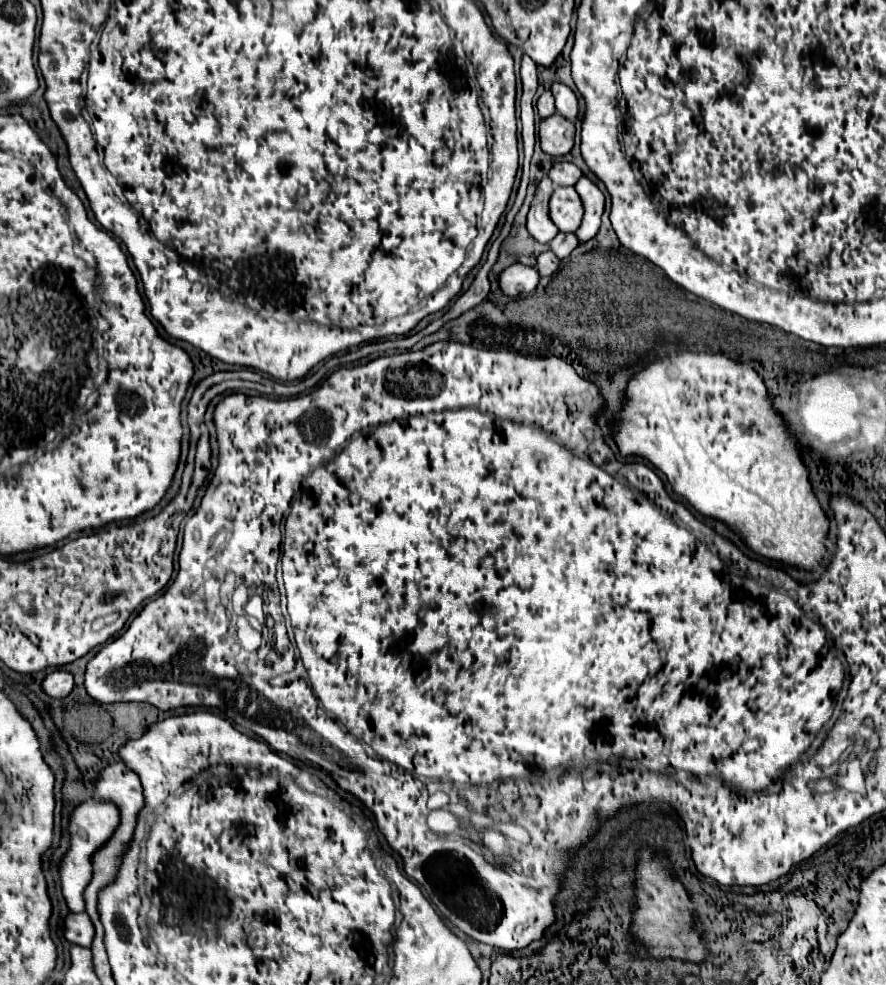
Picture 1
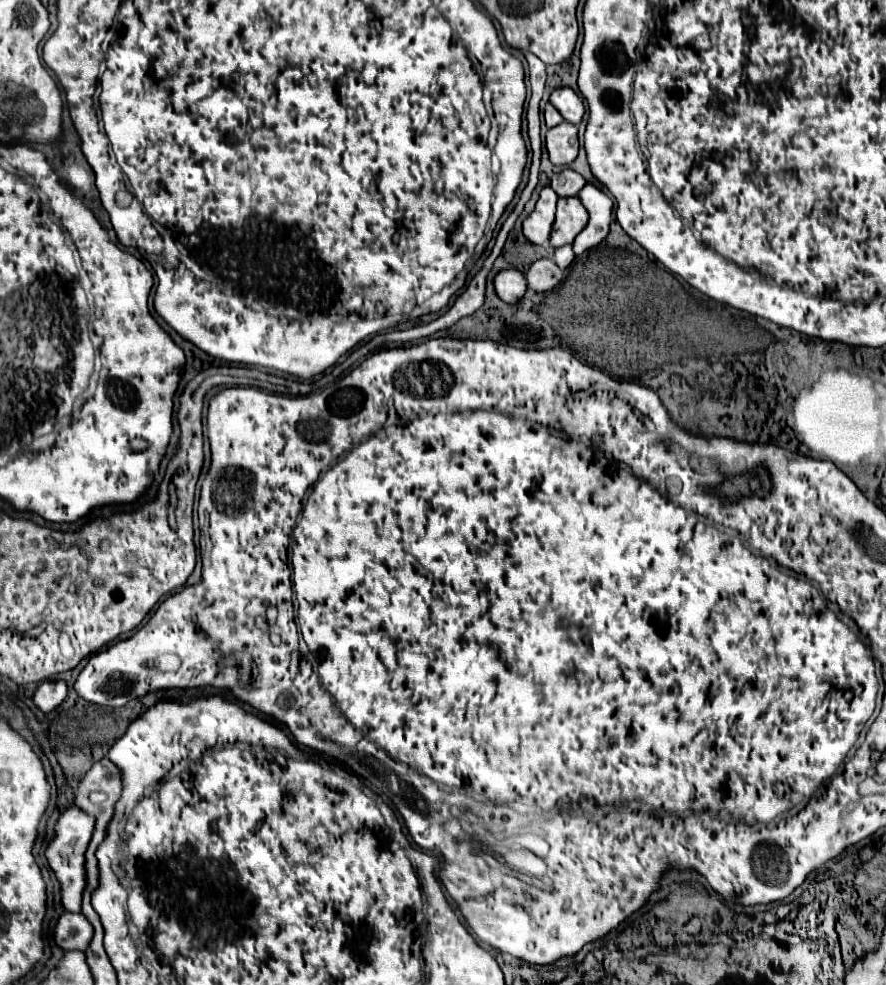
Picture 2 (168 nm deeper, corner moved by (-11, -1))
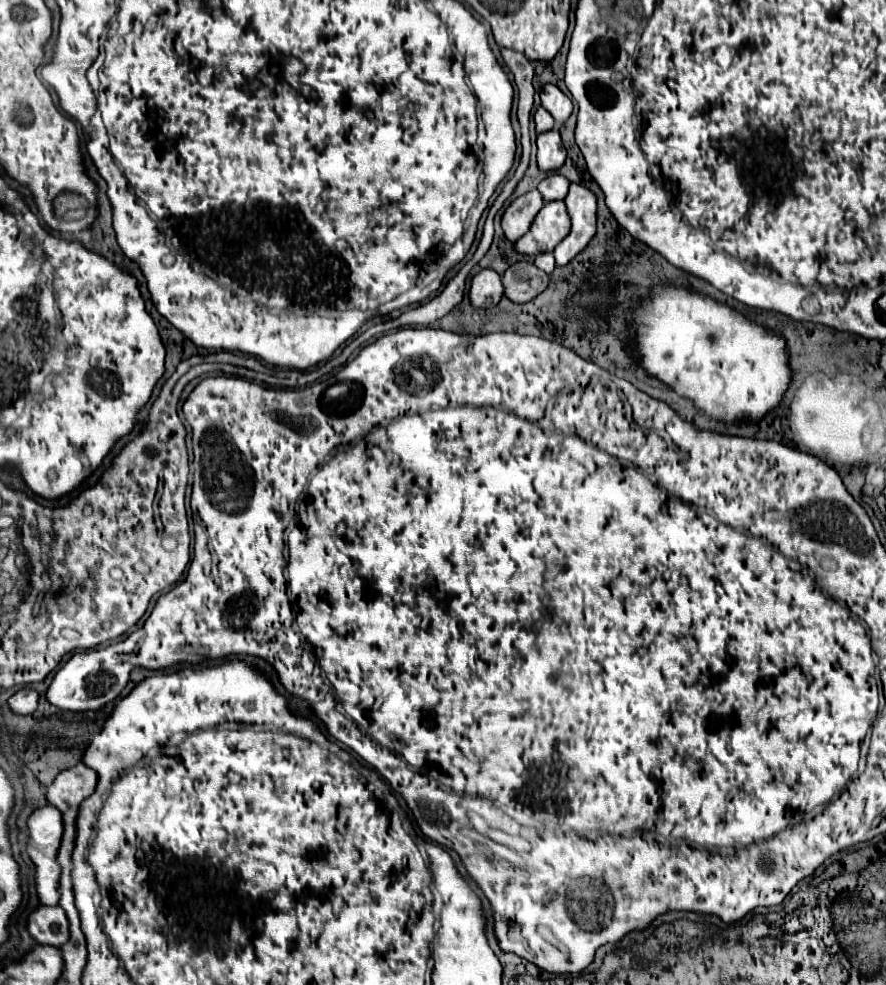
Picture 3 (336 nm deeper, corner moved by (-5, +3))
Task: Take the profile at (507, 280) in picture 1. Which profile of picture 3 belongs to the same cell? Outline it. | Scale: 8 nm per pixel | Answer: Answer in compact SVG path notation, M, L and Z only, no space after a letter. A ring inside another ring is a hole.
M487 267L473 277L469 297L471 297L473 307L487 309L487 307L497 305L503 299L503 293L505 293L505 287L503 287L501 275L495 269Z

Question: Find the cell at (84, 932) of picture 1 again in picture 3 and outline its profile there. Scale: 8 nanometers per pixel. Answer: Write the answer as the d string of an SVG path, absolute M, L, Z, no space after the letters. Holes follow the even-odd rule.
M37 907L29 915L29 933L45 945L61 947L69 941L69 919L61 907Z

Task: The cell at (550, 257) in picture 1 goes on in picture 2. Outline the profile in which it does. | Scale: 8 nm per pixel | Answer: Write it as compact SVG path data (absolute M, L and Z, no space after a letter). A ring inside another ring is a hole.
M539 259L539 261L531 263L531 267L525 271L527 289L535 291L535 293L551 291L555 285L559 285L561 277L563 277L561 269L549 259Z

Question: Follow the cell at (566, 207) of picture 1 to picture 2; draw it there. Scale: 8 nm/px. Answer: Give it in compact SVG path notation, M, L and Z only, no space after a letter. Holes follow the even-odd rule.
M563 197L557 201L555 213L555 227L551 229L549 245L553 249L571 245L573 239L585 229L587 225L587 209L579 203L577 197Z

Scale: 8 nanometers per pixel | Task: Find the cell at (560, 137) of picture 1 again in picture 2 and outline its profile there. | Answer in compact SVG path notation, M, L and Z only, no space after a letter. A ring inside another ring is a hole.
M563 121L561 125L553 127L547 131L547 151L549 159L557 167L569 165L579 151L579 141L577 141L577 127Z

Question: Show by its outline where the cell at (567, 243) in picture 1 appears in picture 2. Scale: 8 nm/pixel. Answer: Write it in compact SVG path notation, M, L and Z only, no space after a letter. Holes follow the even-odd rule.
M565 245L565 247L561 247L561 249L555 249L555 255L553 255L553 261L557 263L557 267L561 267L561 269L567 269L569 265L571 265L571 261L573 261L573 249L569 247L569 245Z

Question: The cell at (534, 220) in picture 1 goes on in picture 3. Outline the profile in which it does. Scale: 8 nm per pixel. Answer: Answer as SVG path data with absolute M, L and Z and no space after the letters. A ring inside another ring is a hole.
M537 189L529 191L523 197L517 197L505 211L501 225L505 231L505 237L509 241L519 241L533 225L537 213L541 211L541 207L545 205L545 199L541 193L537 193Z

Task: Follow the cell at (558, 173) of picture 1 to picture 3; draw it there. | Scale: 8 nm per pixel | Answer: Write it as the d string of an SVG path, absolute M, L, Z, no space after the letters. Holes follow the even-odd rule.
M551 173L551 175L547 175L547 177L537 185L537 189L541 191L541 195L543 195L545 201L565 199L567 189L569 189L569 179L567 179L565 175Z

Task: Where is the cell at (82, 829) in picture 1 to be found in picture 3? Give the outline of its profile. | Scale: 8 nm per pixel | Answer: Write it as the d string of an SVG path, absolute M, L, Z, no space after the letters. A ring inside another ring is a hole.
M45 805L29 817L29 857L37 865L37 893L43 905L59 905L61 865L57 861L57 853L61 847L61 837L63 837L63 813L57 807Z

